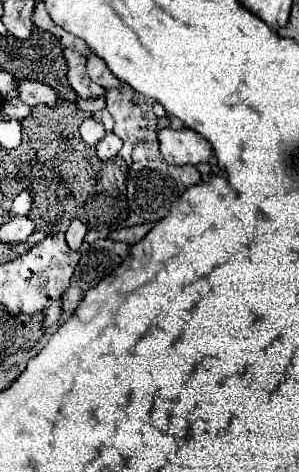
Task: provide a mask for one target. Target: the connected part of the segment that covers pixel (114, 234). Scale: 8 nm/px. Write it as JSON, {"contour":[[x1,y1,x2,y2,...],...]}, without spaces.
{"contour":[[143,223,143,225,135,225,135,227,125,227,125,229,119,229,119,231,111,231,109,239,119,239,119,241,123,241,127,245,133,245,135,241,143,239,151,227,153,227,151,223]]}

